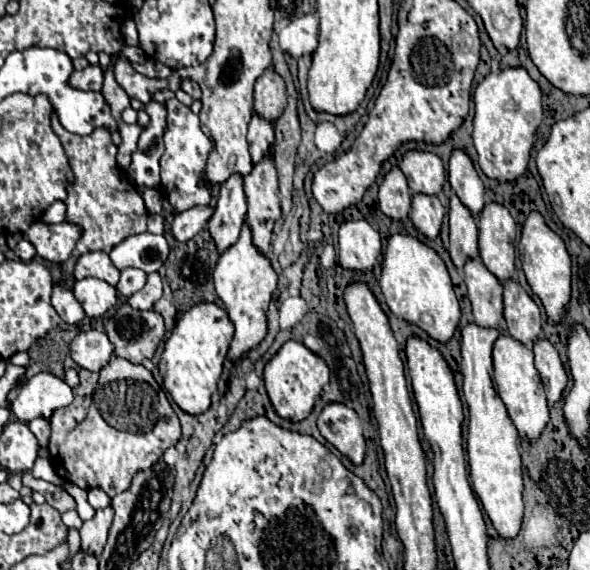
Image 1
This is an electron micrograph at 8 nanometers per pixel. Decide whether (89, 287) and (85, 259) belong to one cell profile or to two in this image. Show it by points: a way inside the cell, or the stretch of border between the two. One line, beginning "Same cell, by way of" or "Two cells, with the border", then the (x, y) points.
Two cells, with the border (76, 281), (91, 277), (99, 278), (100, 280), (104, 280), (104, 282), (110, 284), (110, 286), (116, 287)

